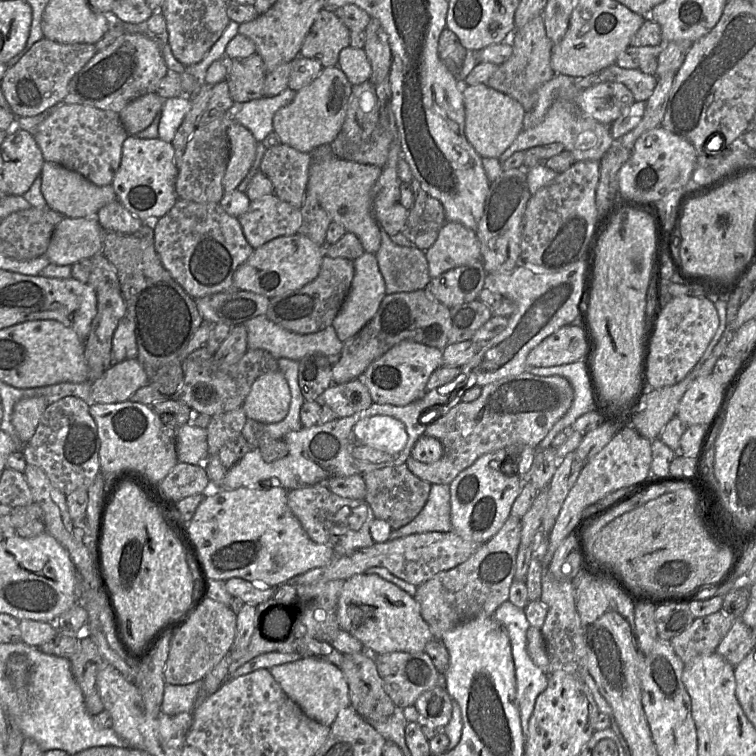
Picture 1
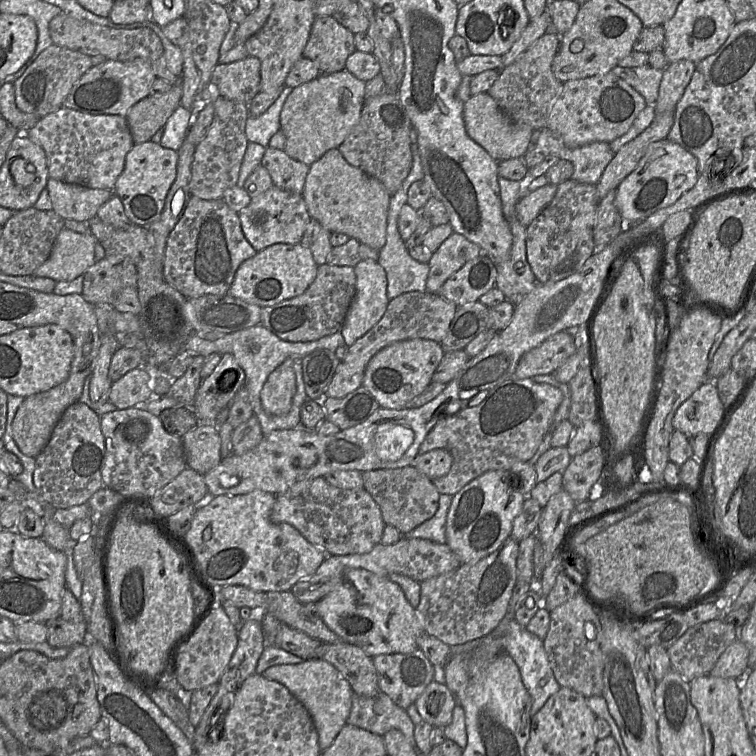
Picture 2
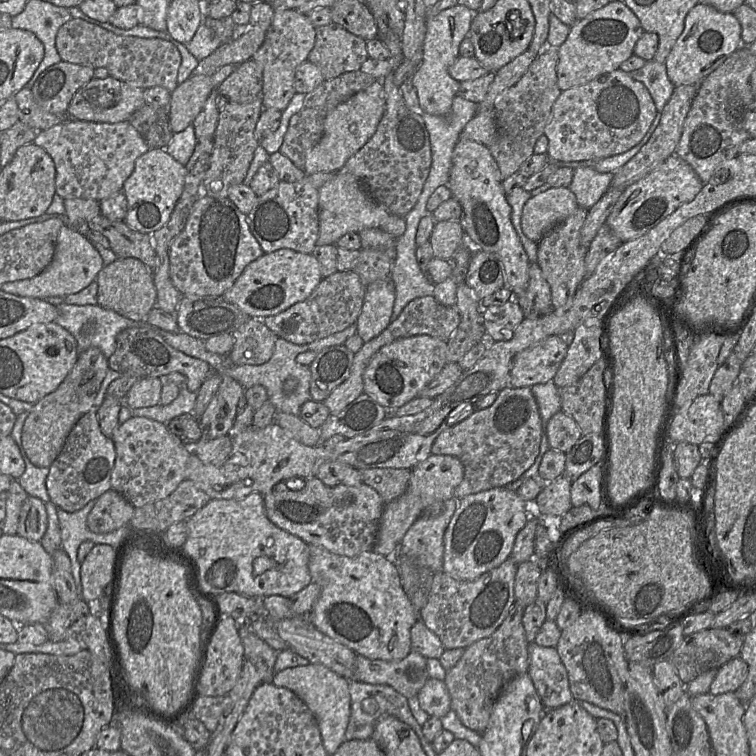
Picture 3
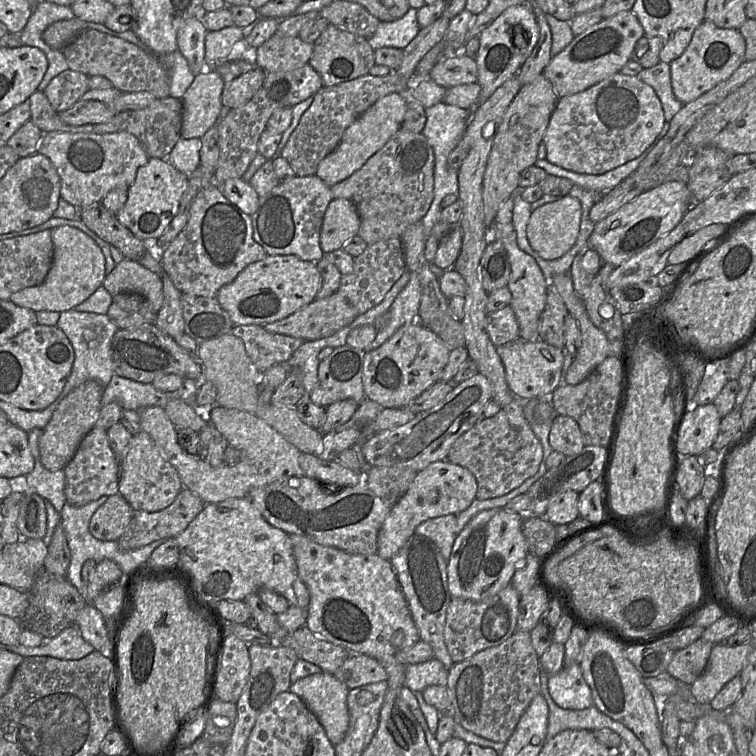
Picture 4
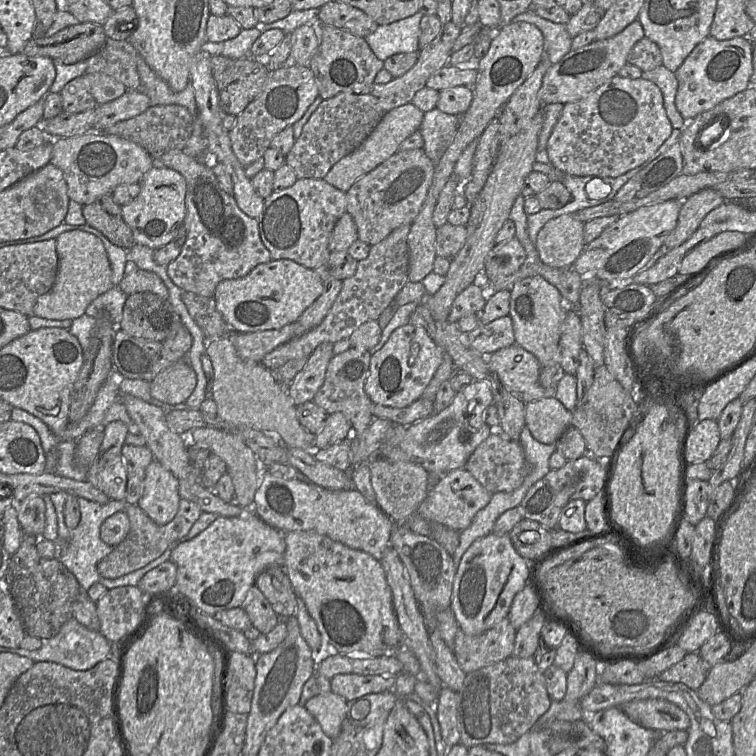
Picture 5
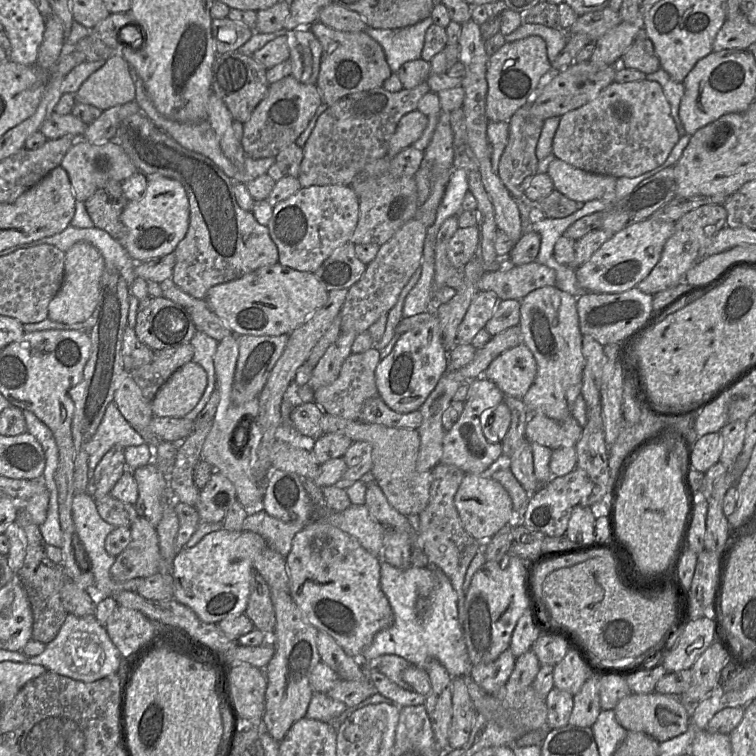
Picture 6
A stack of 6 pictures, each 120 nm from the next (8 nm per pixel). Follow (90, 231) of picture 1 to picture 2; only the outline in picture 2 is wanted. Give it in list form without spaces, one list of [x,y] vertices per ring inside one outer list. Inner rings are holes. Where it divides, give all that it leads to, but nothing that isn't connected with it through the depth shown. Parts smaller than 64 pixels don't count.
[[[63,228],[49,258],[32,275],[58,281],[72,281],[82,276],[95,260],[97,240],[90,232],[78,233]]]

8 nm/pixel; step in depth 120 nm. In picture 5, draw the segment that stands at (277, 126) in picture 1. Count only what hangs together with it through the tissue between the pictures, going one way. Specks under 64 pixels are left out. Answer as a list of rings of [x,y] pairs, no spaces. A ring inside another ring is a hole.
[[[412,102],[392,109],[355,151],[333,165],[324,180],[337,189],[347,192],[358,179],[394,155],[399,150],[401,143],[420,129],[423,117],[424,112]]]

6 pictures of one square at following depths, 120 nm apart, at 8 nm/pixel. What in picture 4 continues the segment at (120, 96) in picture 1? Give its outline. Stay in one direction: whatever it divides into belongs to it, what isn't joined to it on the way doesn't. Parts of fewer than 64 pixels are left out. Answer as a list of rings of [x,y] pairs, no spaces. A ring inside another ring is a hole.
[[[115,87],[90,88],[71,108],[59,113],[60,118],[71,126],[110,121],[117,114],[115,102],[121,93]]]

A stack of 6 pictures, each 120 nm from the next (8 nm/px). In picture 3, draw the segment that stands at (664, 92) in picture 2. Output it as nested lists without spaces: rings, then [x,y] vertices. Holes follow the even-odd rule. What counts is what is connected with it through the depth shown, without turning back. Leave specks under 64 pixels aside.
[[[697,85],[675,86],[671,98],[661,112],[659,125],[638,153],[636,153],[624,166],[619,168],[613,174],[610,187],[619,189],[623,192],[628,186],[644,178],[650,172],[659,167],[667,158],[676,154],[678,144],[682,136],[684,123],[698,88],[699,86]]]

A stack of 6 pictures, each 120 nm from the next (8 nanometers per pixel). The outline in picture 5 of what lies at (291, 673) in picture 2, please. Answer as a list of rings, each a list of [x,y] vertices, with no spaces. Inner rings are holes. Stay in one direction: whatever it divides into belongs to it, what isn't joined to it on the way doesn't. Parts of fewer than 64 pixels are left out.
[[[329,691],[310,698],[304,706],[329,738],[335,739],[339,735],[347,706],[343,697]]]

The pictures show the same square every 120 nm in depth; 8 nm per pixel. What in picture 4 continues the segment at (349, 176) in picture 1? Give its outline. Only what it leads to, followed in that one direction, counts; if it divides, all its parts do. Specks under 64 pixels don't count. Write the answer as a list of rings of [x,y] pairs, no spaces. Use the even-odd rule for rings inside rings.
[[[334,198],[328,205],[320,232],[320,248],[330,253],[358,234],[360,217],[355,204],[345,198]]]

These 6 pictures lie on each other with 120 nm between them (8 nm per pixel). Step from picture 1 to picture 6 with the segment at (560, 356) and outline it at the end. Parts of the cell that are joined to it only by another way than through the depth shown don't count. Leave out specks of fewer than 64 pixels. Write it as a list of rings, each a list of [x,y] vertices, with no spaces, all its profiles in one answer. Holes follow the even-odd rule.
[[[523,343],[497,356],[484,372],[484,378],[494,382],[505,396],[522,399],[537,374],[533,353]]]

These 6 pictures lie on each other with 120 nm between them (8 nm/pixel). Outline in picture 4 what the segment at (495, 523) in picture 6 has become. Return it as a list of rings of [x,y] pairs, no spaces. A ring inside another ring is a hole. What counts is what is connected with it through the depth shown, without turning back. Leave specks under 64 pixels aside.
[[[437,461],[428,465],[423,470],[417,472],[416,477],[411,483],[407,492],[390,508],[377,537],[377,555],[381,558],[390,560],[414,535],[415,528],[422,522],[445,516],[449,514],[457,515],[466,510],[476,499],[477,481],[474,475],[466,468],[449,461]]]

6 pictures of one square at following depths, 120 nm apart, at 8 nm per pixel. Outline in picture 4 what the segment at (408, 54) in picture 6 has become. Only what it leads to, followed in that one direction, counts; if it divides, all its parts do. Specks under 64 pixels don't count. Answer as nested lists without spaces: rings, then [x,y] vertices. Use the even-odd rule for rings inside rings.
[[[410,7],[406,14],[391,22],[380,22],[376,32],[367,39],[373,50],[383,47],[404,49],[418,34],[417,10]]]

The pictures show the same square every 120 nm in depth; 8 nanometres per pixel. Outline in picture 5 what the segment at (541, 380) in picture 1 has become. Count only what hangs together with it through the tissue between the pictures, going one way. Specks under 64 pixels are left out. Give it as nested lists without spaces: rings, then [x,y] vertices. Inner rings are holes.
[[[491,428],[491,434],[470,455],[464,469],[492,494],[516,490],[527,475],[527,463],[520,441],[511,440],[502,428],[501,431]]]

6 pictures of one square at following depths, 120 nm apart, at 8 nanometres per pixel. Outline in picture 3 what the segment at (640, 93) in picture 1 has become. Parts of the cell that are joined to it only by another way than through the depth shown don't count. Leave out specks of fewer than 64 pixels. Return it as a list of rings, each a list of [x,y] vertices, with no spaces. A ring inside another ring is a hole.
[[[646,62],[639,70],[626,72],[633,79],[642,82],[650,92],[659,113],[671,98],[675,86],[670,81],[665,63]]]

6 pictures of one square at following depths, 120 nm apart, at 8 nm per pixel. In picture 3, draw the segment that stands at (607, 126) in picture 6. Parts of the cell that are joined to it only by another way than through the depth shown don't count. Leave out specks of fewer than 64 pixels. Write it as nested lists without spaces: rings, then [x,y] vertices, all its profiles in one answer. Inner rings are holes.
[[[620,69],[605,73],[596,79],[562,91],[554,102],[544,128],[548,139],[547,157],[561,162],[598,161],[622,154],[635,147],[644,138],[658,111],[646,86]]]

